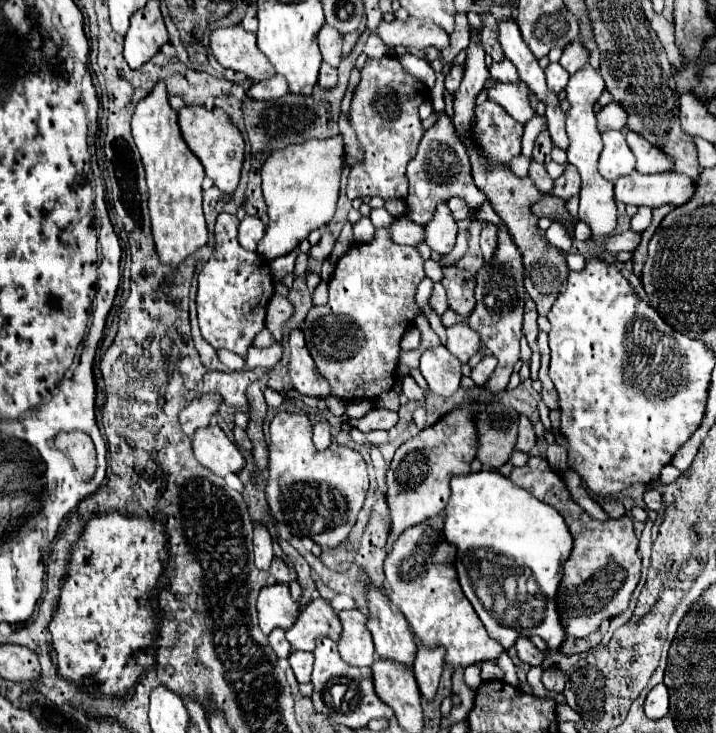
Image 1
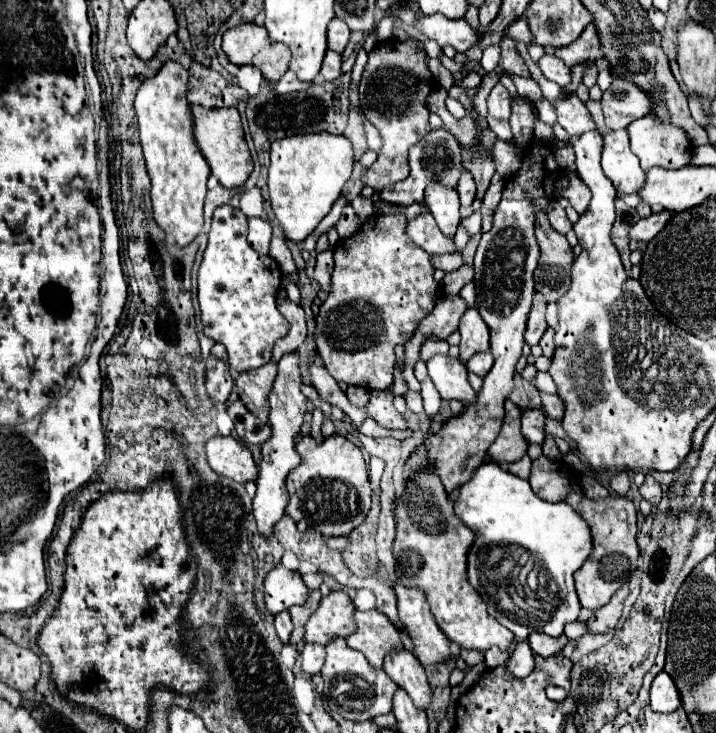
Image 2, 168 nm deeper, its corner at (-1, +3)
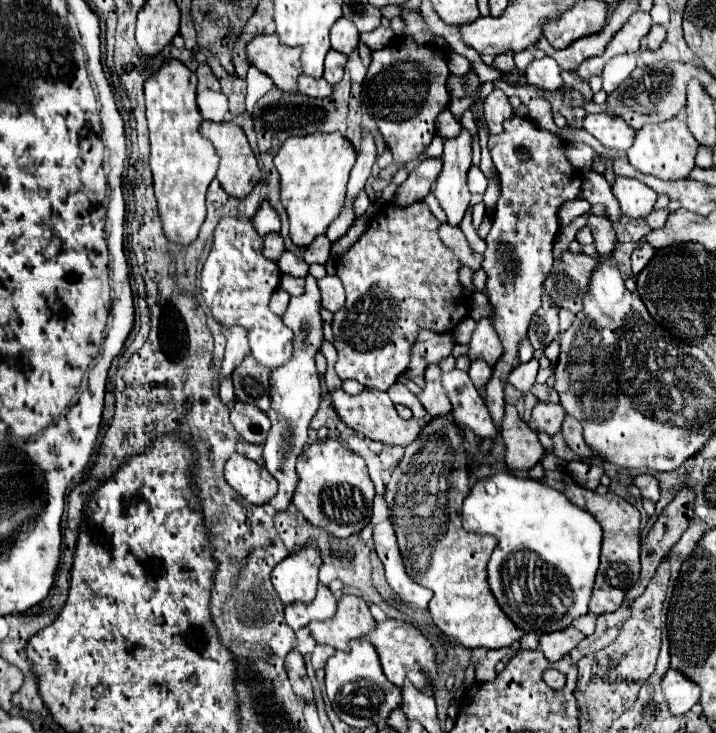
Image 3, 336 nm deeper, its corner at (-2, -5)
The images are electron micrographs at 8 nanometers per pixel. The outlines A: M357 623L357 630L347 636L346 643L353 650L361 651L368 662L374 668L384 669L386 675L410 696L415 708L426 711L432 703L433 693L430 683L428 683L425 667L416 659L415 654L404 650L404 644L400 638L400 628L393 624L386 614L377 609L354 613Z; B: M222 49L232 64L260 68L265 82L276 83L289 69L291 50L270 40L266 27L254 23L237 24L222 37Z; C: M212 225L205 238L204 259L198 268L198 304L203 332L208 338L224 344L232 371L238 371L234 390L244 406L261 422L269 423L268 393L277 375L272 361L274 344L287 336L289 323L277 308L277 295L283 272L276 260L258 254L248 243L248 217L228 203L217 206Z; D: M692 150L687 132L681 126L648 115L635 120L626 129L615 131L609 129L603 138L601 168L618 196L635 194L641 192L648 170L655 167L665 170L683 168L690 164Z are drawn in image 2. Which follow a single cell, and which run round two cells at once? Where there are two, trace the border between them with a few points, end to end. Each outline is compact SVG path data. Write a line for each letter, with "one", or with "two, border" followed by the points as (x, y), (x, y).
A: two, border (403, 650), (392, 650), (385, 657), (382, 664), (383, 668)
B: one
C: two, border (271, 361), (255, 367), (239, 373)
D: two, border (625, 129), (629, 147), (638, 158), (639, 165), (645, 173)

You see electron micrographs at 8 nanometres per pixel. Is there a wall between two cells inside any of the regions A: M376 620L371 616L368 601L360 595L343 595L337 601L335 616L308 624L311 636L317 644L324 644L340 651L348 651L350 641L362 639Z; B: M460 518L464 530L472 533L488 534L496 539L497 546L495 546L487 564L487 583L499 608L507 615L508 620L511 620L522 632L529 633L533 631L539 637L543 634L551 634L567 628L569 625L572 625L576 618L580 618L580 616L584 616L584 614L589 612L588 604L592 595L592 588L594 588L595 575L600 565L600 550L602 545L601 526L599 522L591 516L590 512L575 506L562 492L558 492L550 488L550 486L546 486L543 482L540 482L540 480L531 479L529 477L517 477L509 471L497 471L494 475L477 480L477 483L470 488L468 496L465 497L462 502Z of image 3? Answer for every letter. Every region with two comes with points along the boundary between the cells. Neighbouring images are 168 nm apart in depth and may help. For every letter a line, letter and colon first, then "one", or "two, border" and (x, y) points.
A: one
B: one

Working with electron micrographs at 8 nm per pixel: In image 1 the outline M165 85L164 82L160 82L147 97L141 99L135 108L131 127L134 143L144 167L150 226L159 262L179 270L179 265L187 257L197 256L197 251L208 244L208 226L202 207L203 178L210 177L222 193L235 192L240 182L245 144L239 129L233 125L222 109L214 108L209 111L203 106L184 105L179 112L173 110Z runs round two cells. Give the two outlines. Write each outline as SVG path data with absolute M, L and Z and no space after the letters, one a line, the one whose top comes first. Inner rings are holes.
M160 82L135 108L132 136L141 155L148 188L150 226L159 262L179 270L187 257L208 244L208 226L202 207L202 182L206 177L199 158L189 149L178 125L178 112L170 107L168 90Z
M184 105L178 112L178 125L185 143L203 164L206 177L210 177L222 193L235 192L240 182L245 144L239 129L229 120L225 111L219 108L209 111L203 106Z

